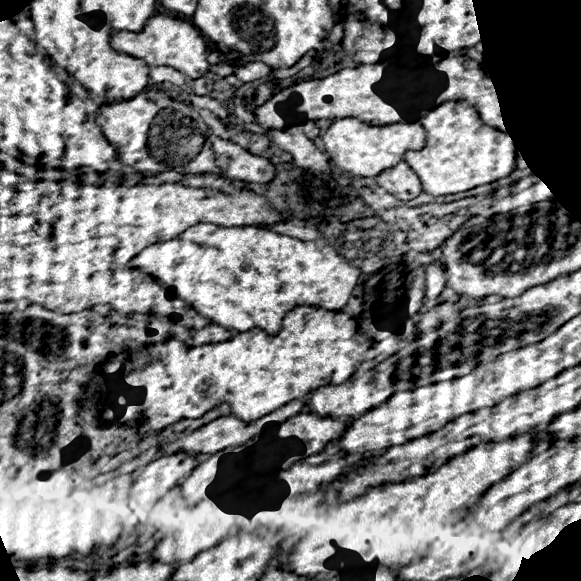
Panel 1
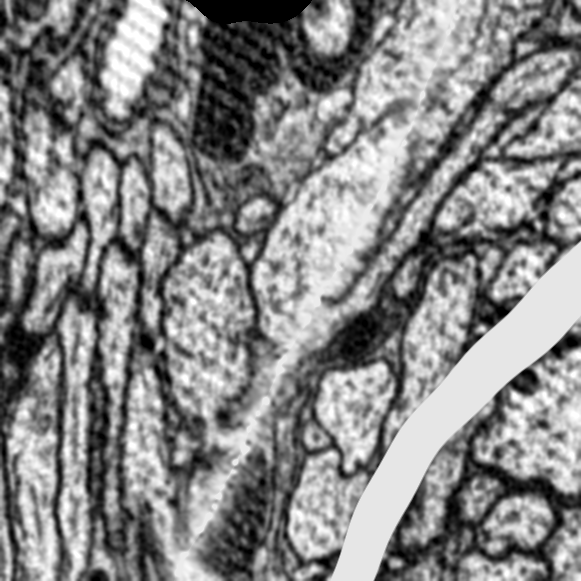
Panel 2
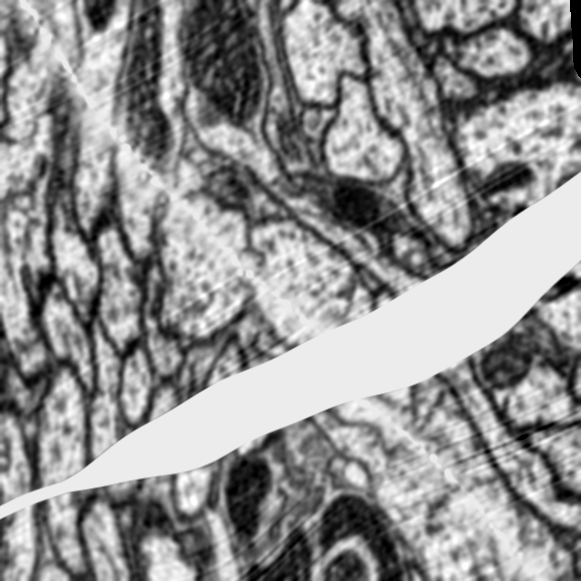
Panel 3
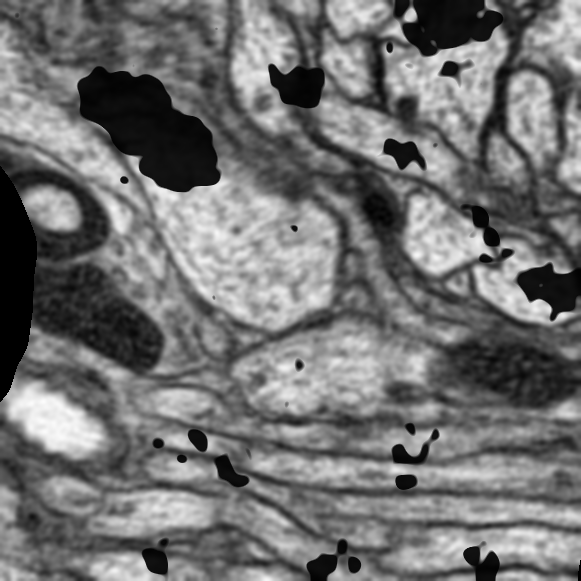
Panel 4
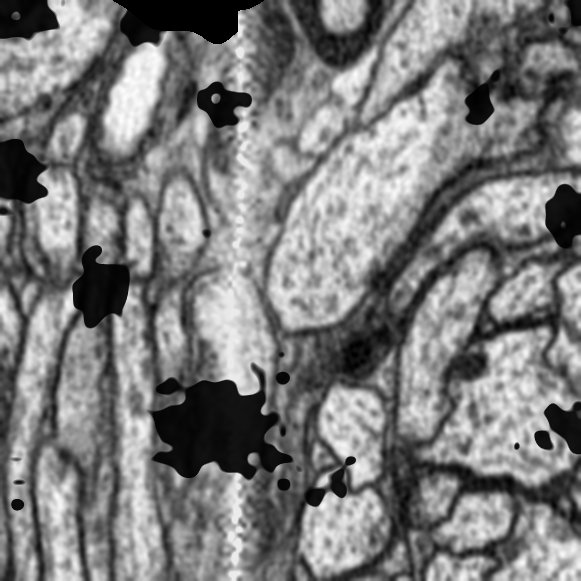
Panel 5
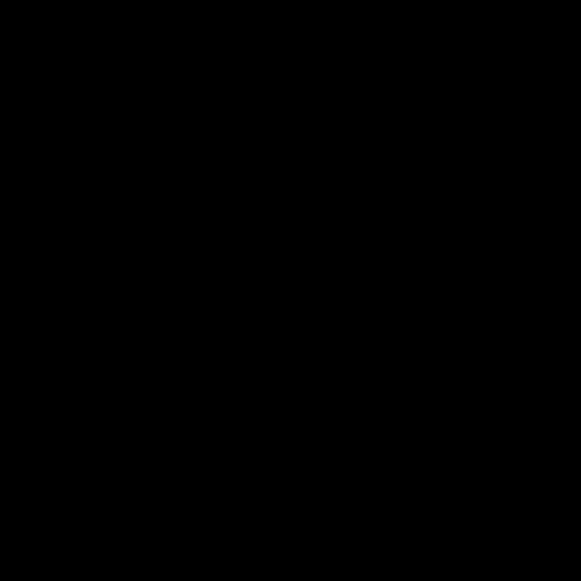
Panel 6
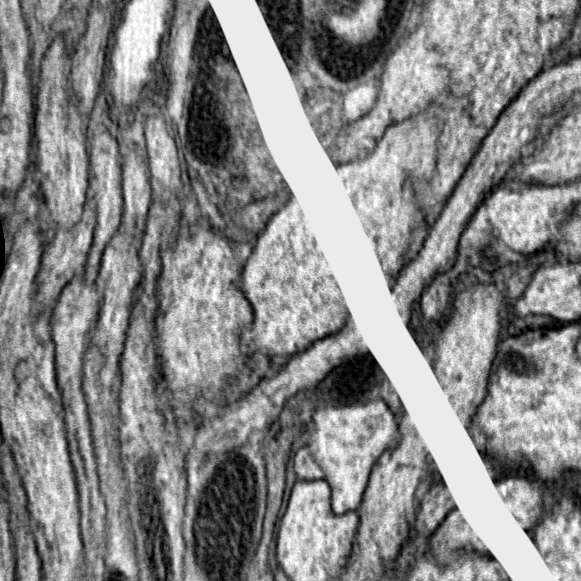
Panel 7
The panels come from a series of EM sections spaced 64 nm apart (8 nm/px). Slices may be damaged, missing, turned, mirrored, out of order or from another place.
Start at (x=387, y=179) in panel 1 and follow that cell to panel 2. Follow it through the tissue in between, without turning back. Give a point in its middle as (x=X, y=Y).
(x=315, y=440)

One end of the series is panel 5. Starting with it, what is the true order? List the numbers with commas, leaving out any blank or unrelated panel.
5, 4, 2, 7, 3, 1

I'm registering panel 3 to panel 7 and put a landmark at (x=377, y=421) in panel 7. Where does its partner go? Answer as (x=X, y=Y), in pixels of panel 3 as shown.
(x=382, y=167)

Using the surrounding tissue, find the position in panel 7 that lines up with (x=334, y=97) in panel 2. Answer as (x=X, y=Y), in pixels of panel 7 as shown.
(x=364, y=88)

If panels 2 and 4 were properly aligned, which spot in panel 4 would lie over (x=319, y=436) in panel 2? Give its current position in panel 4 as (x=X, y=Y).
(x=458, y=277)

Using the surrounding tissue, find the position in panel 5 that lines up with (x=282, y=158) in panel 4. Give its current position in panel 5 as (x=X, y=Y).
(x=408, y=254)

